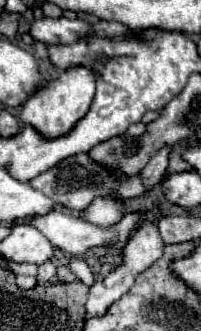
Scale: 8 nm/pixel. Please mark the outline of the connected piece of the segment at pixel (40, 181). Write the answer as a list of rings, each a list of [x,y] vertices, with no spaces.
[[[76,154],[76,156],[70,156],[62,162],[58,162],[56,166],[52,166],[50,170],[42,172],[40,176],[36,176],[34,180],[28,182],[34,190],[40,190],[44,192],[46,196],[50,196],[58,206],[64,206],[64,208],[72,208],[72,210],[84,210],[96,196],[104,196],[108,194],[112,188],[118,190],[118,196],[124,198],[124,200],[130,200],[130,198],[136,198],[136,196],[142,196],[144,194],[144,186],[140,182],[138,176],[134,178],[114,178],[110,176],[102,166],[94,164],[94,160],[88,158],[88,154]]]

